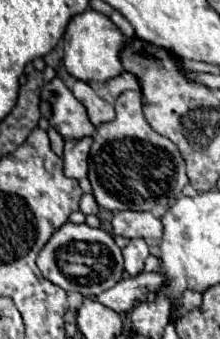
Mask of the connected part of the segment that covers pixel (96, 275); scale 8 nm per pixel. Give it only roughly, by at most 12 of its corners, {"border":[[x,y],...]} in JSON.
{"border":[[61,225],[37,255],[61,289],[103,293],[125,273],[105,229]]}

